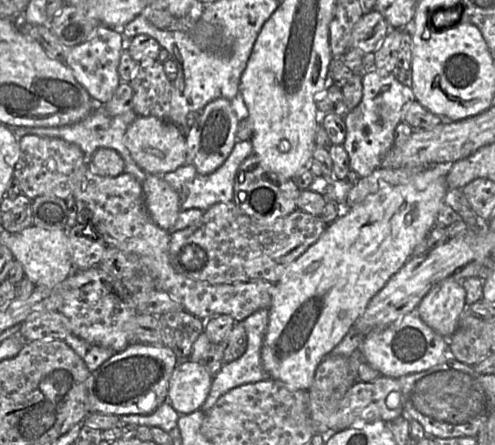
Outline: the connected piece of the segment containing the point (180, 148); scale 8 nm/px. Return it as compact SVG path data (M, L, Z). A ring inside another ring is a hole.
M137 116L126 129L124 144L132 159L147 174L161 176L176 170L188 161L185 132L169 120Z

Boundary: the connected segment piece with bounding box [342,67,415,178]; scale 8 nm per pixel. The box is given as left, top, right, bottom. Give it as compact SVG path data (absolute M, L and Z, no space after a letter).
M374 67L361 75L363 95L361 102L343 117L346 125L345 140L342 144L349 157L350 169L360 178L370 175L381 163L393 147L397 125L402 121L402 109L408 102L415 101L411 87L400 83L392 74L379 73Z

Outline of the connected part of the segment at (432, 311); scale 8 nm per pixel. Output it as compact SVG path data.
M447 277L430 289L415 311L424 323L449 340L466 309L465 298L466 291L462 282Z

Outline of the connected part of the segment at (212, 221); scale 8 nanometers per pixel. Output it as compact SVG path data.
M233 201L230 202L219 202L212 205L209 209L207 209L203 215L199 218L197 222L194 222L192 225L188 226L185 229L177 230L177 231L169 231L170 239L169 239L169 257L170 262L173 268L180 274L183 274L189 278L208 282L211 284L227 284L234 282L247 282L251 280L263 279L272 283L276 283L282 276L286 267L296 260L302 253L304 253L313 243L315 243L325 229L328 227L328 224L325 223L320 216L313 216L308 214L300 209L294 210L292 213L278 218L272 223L262 224L258 221L252 219L250 216L242 212Z

